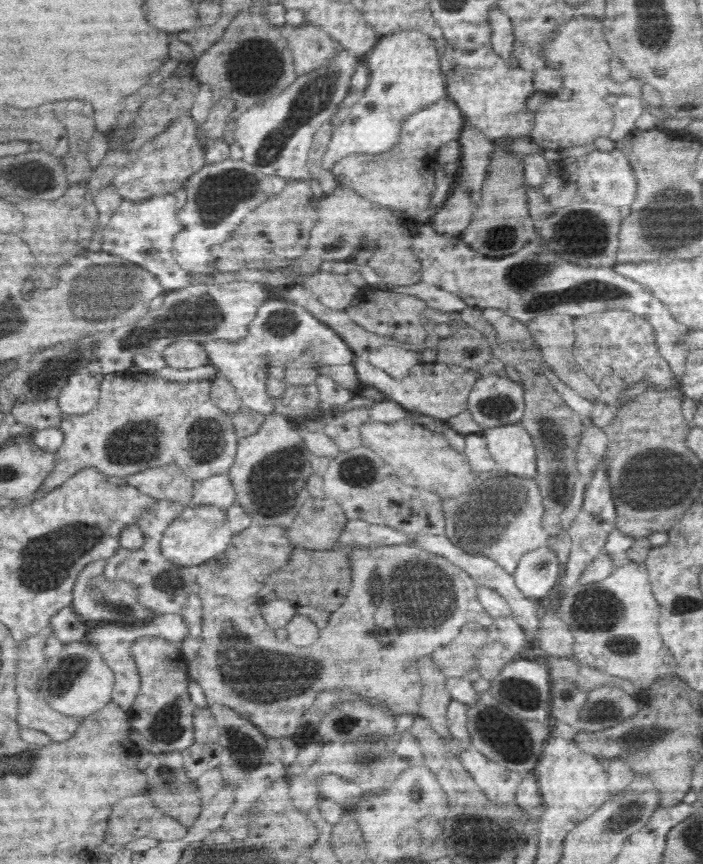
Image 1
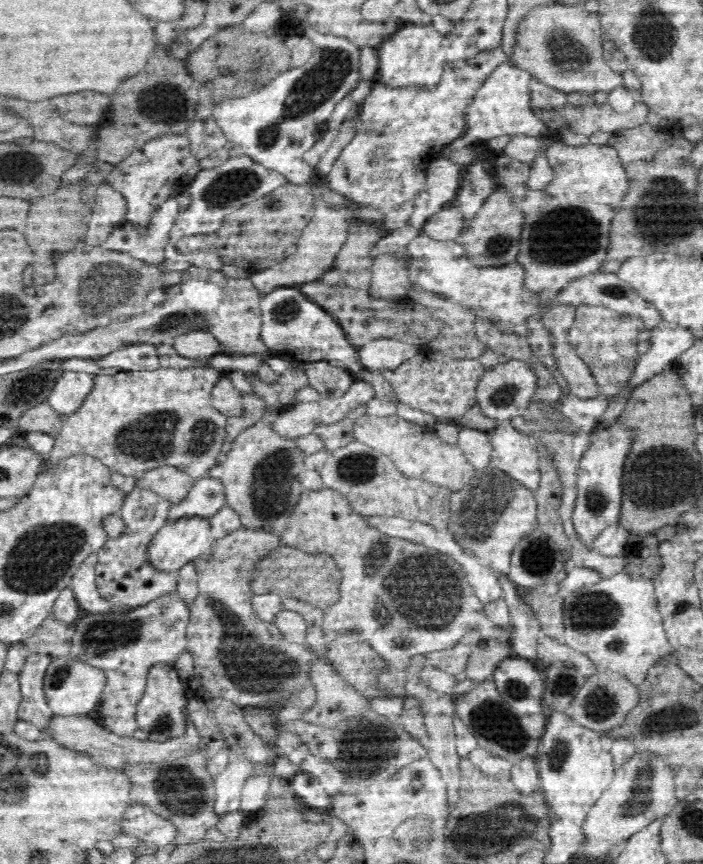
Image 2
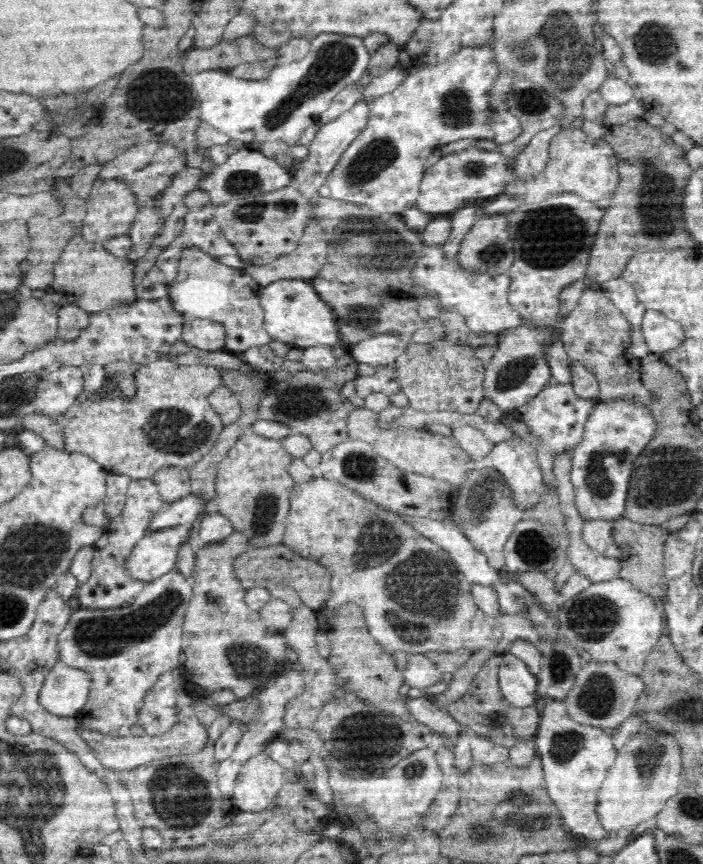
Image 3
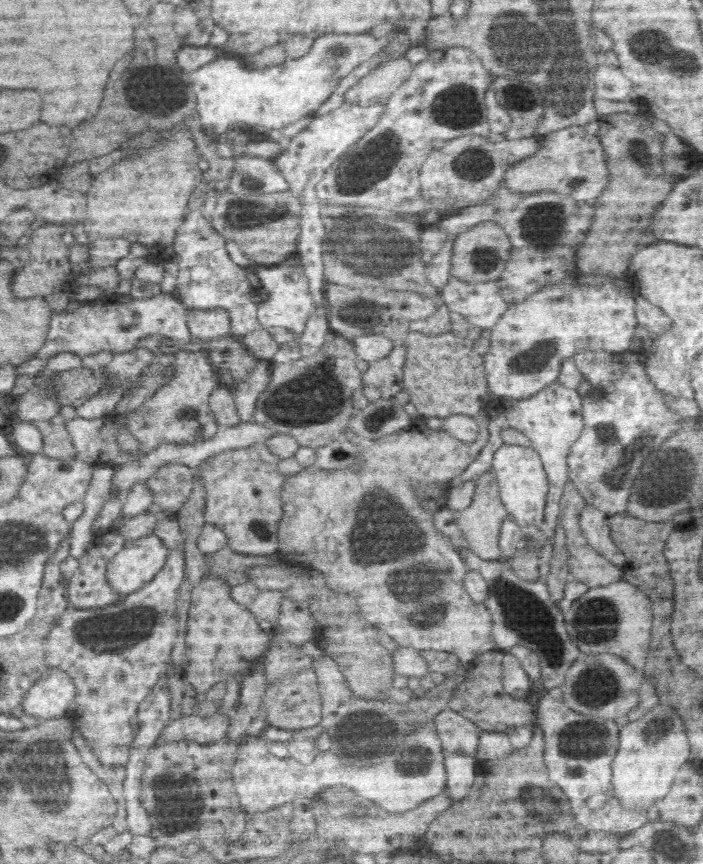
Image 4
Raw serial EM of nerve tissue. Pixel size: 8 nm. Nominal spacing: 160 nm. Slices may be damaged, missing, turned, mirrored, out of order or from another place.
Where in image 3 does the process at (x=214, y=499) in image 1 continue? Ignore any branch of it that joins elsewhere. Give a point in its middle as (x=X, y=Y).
(x=189, y=509)

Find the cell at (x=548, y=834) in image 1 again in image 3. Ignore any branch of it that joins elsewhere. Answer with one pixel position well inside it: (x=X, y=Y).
(x=576, y=757)

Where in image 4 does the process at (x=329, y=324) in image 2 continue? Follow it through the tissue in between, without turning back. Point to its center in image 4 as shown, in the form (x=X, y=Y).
(x=290, y=305)

